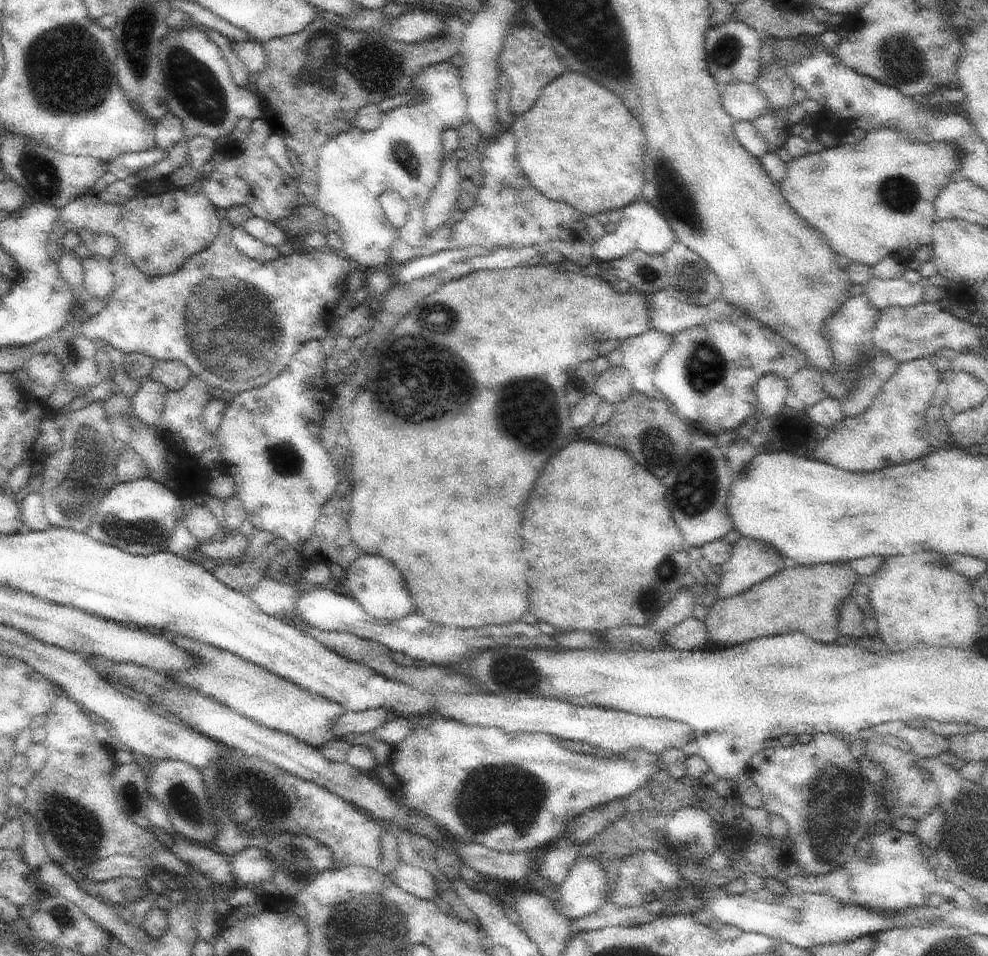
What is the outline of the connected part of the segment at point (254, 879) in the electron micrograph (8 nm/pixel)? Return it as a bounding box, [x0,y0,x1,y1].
[229,847,276,886]

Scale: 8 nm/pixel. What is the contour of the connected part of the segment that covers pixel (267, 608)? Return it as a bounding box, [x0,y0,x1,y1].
[250,577,299,618]

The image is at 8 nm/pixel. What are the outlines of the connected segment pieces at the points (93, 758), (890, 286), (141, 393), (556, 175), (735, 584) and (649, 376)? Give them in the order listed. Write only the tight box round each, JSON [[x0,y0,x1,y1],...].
[[22,693,190,885],[861,276,925,311],[131,380,169,430],[510,70,646,216],[710,537,786,601],[620,329,678,415]]

